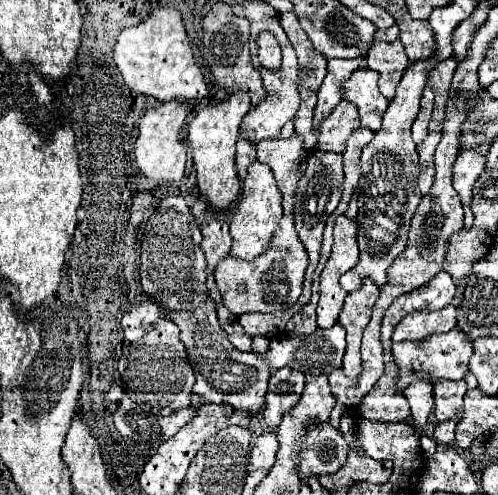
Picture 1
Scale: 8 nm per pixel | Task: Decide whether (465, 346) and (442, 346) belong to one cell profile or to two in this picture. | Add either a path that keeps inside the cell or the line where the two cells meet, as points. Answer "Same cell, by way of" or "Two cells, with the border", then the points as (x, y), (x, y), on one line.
Same cell, by way of (454, 342)

